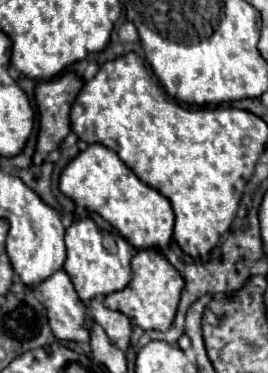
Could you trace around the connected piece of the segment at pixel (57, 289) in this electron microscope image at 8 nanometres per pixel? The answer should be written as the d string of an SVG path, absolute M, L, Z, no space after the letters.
M63 269L55 271L35 289L41 295L57 339L89 341L89 329L85 325L87 307L81 303L69 275Z

